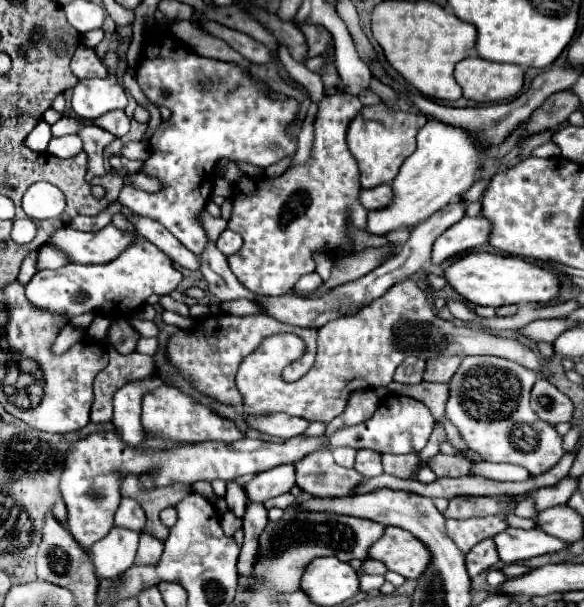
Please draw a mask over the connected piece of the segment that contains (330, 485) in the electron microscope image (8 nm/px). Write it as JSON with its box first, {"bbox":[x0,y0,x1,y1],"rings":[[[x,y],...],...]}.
{"bbox":[296,451,362,499],"rings":[[[316,451],[300,459],[296,465],[296,485],[320,499],[354,497],[362,475],[356,469],[344,469],[334,463],[330,451]]]}

